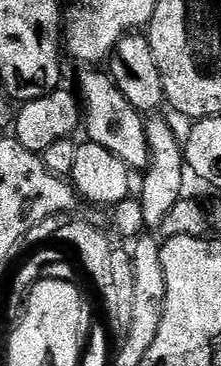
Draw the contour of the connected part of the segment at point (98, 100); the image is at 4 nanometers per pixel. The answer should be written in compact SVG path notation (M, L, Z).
M90 67L78 77L78 85L82 88L80 101L84 106L84 133L100 147L108 147L115 155L130 166L131 170L142 171L150 164L150 148L146 138L146 121L143 114L124 99L124 95L116 87L113 76L109 72L101 73L101 68Z

